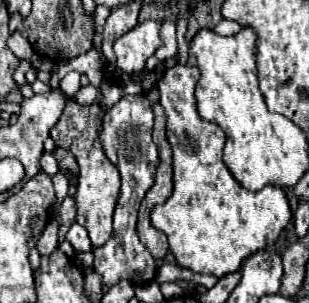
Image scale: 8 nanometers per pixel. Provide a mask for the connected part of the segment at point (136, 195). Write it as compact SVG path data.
M124 94L102 118L100 144L108 160L118 168L122 178L120 198L114 210L112 238L104 246L94 248L94 270L102 276L102 282L106 286L114 286L120 280L130 280L134 286L144 286L156 278L156 260L152 258L152 254L136 234L138 206L144 194L154 186L156 168L160 164L158 148L152 140L152 132L154 132L154 114L144 94L136 94L136 96Z

